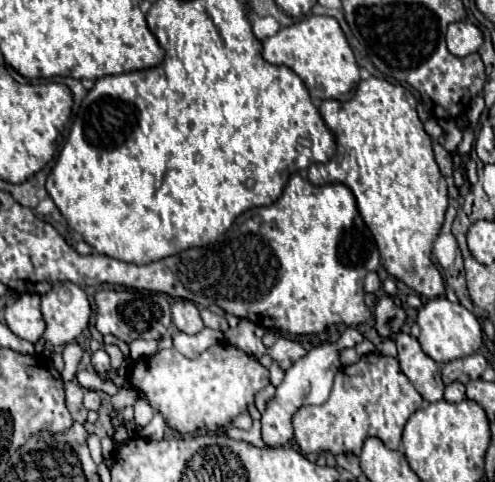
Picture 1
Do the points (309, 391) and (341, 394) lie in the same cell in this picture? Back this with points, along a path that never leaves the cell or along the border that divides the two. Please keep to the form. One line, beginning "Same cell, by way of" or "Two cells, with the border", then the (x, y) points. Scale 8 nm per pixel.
Two cells, with the border (294, 444), (294, 426), (292, 421), (295, 417), (295, 414), (303, 406), (321, 405), (327, 402), (333, 387), (334, 377), (342, 367)

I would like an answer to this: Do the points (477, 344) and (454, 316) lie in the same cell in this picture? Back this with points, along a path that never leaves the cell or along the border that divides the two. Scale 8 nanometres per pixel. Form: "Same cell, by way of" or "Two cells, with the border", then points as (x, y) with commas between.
Same cell, by way of (471, 341)

